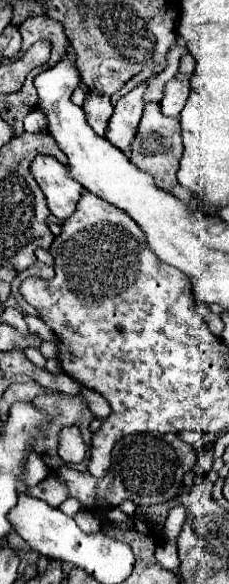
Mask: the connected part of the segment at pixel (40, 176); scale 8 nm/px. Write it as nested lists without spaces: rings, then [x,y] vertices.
[[[37,156],[31,164],[31,174],[43,190],[51,214],[67,220],[81,198],[83,186],[73,182],[73,178],[67,174],[67,168],[53,156]]]

